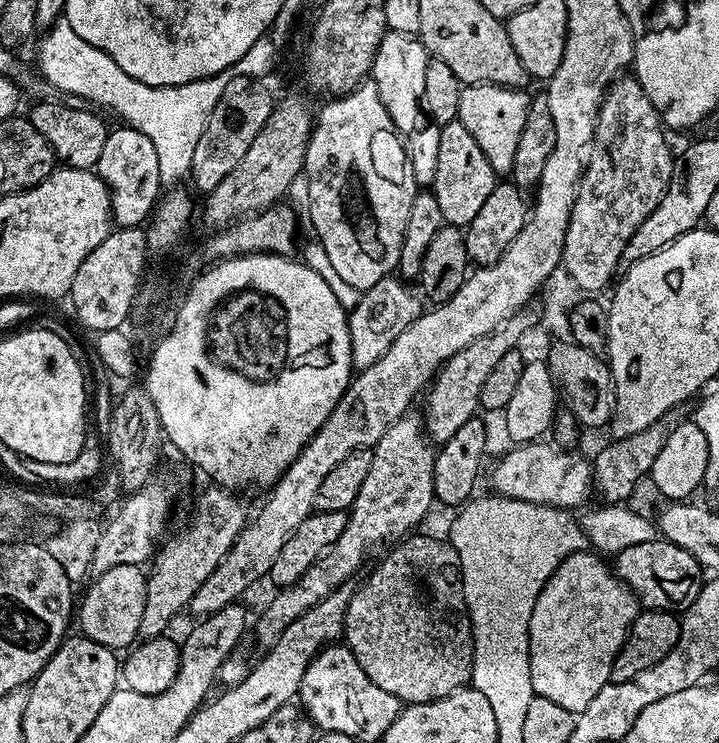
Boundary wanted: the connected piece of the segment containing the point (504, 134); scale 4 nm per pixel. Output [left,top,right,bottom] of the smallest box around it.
[456,84,530,174]

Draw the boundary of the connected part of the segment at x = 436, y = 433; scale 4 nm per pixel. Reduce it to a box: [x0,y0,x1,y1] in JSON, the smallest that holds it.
[422,306,541,445]

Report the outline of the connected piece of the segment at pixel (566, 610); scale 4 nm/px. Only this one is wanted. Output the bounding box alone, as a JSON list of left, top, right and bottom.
[528,550,642,714]

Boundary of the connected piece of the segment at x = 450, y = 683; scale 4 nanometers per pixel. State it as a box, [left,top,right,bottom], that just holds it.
[344,534,472,705]

